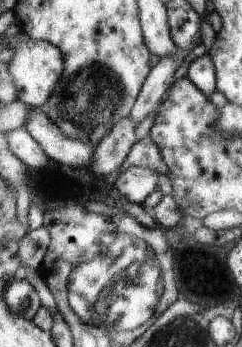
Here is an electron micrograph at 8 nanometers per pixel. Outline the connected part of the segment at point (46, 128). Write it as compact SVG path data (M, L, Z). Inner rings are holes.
M41 106L28 108L28 117L23 128L39 144L46 156L55 162L75 168L88 168L92 161L94 147L87 142L65 136L48 119Z

